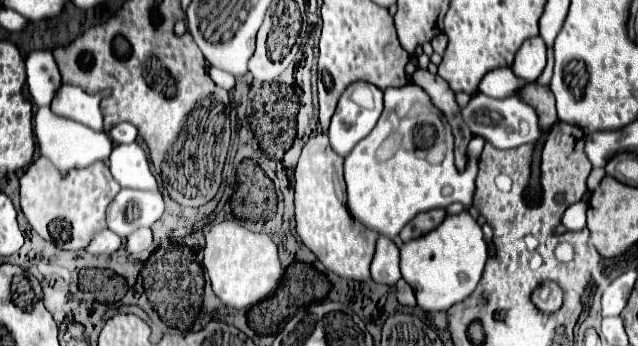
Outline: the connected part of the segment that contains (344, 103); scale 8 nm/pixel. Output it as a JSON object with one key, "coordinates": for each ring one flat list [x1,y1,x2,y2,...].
{"coordinates":[[348,88,340,102,338,108,332,116,330,124,330,144,340,156,348,156,350,150,370,134,374,124,378,122,382,114,382,92,374,88,374,100,376,108,374,110,364,110,358,104,352,102,350,98,352,88]]}

